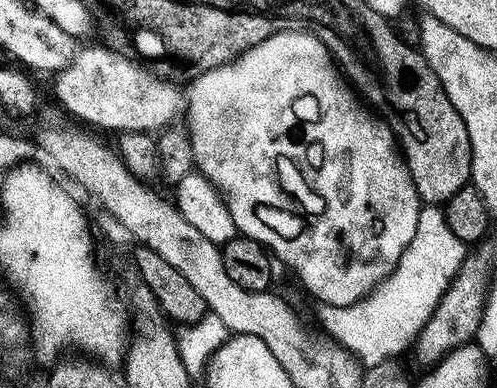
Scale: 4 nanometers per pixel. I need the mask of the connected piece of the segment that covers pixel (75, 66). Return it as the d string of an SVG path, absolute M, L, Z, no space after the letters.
M104 45L79 48L68 66L55 74L54 93L59 103L86 123L117 133L146 133L171 124L184 105L183 92L142 68L129 56Z

